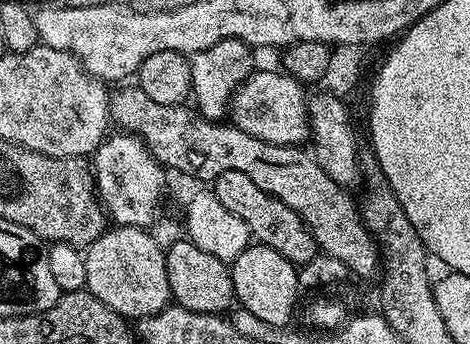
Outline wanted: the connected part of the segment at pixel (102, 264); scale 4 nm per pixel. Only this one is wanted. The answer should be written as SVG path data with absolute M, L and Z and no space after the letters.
M117 225L106 228L99 239L95 239L84 250L87 279L85 288L95 294L111 311L126 319L150 317L170 304L169 284L167 283L167 263L165 249L151 235L148 228L137 228L129 225Z

